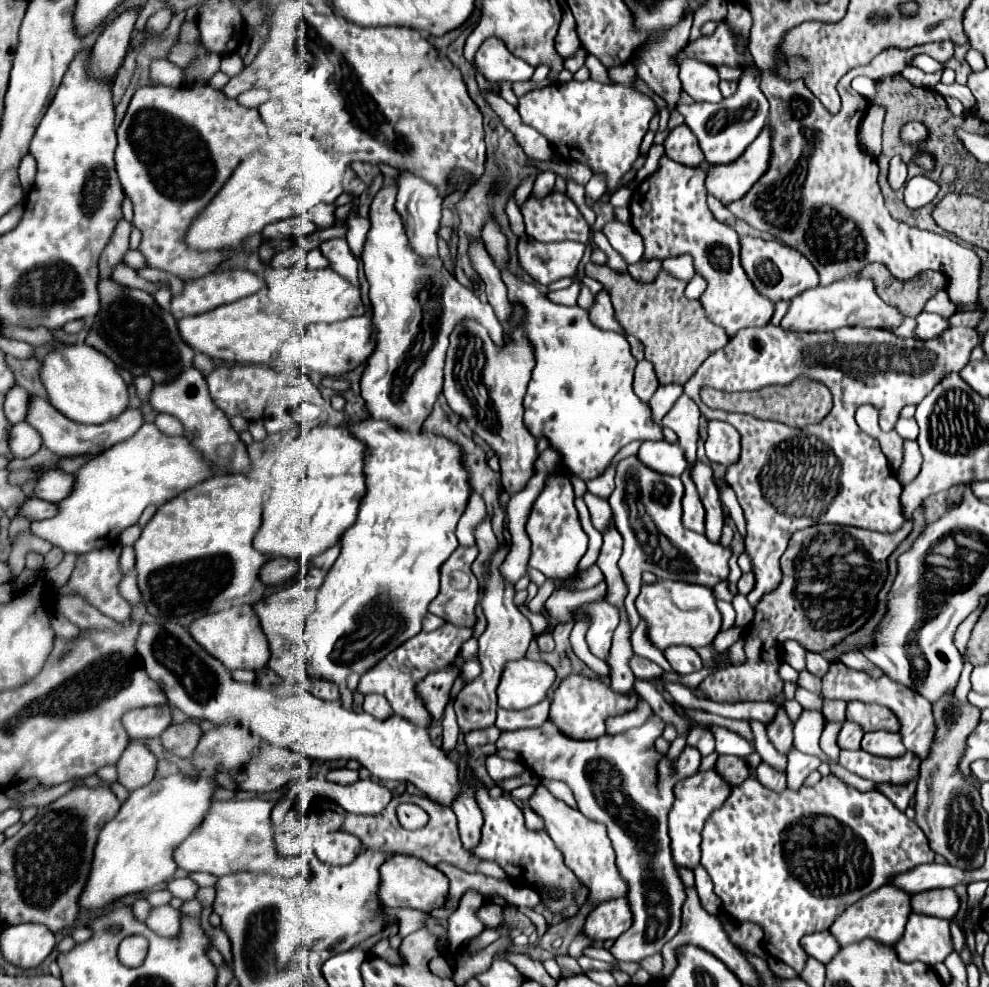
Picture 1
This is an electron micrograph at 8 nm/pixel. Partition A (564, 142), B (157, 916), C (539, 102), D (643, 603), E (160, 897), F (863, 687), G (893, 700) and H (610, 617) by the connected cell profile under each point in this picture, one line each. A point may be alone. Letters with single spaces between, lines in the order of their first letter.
A C
B
D
E
F G
H

